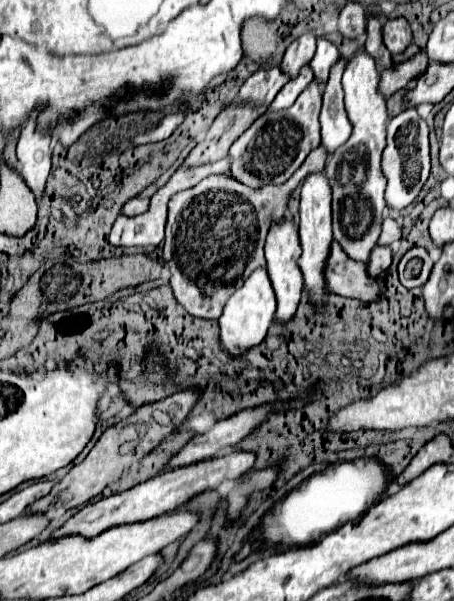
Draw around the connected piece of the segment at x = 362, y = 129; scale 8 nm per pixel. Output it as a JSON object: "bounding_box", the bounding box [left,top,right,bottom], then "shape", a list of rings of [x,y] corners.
{"bounding_box":[325,50,387,264],"shape":[[[361,50],[349,60],[343,72],[345,110],[353,126],[351,138],[341,150],[329,156],[325,166],[331,194],[333,194],[333,238],[355,262],[367,264],[373,246],[381,234],[383,208],[385,208],[385,186],[387,178],[381,170],[381,154],[385,150],[385,124],[387,108],[385,98],[379,92],[379,72],[373,58]]]}

